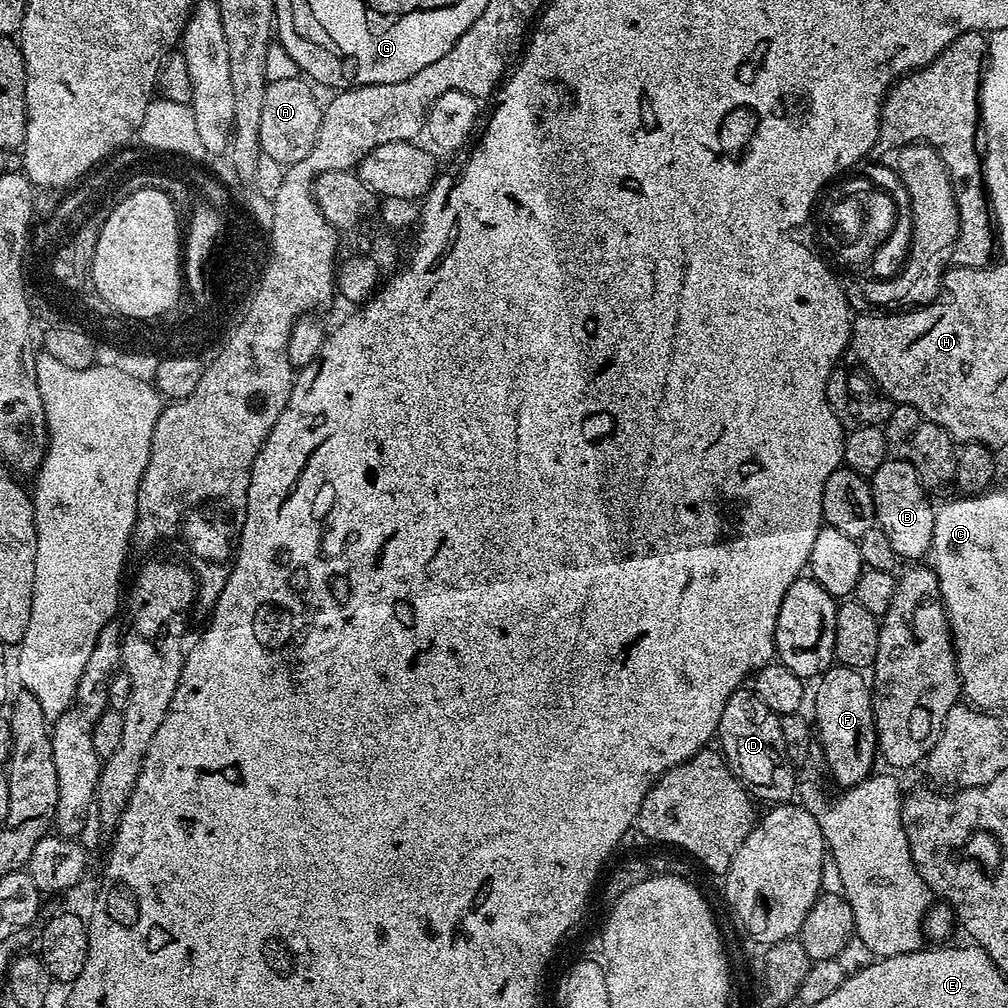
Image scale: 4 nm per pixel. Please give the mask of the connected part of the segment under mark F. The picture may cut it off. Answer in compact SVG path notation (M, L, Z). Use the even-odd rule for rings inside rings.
M843 666L829 668L818 683L814 728L824 751L824 764L841 789L853 788L865 776L873 775L872 763L878 760L872 689L863 671Z

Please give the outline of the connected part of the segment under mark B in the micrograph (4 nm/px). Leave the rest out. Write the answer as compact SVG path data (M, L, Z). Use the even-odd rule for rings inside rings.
M889 458L878 466L878 470L870 477L874 510L878 527L890 538L890 546L894 546L897 557L901 561L916 562L919 556L929 555L934 538L934 504L928 501L929 493L920 483L920 475L910 466L910 462Z

